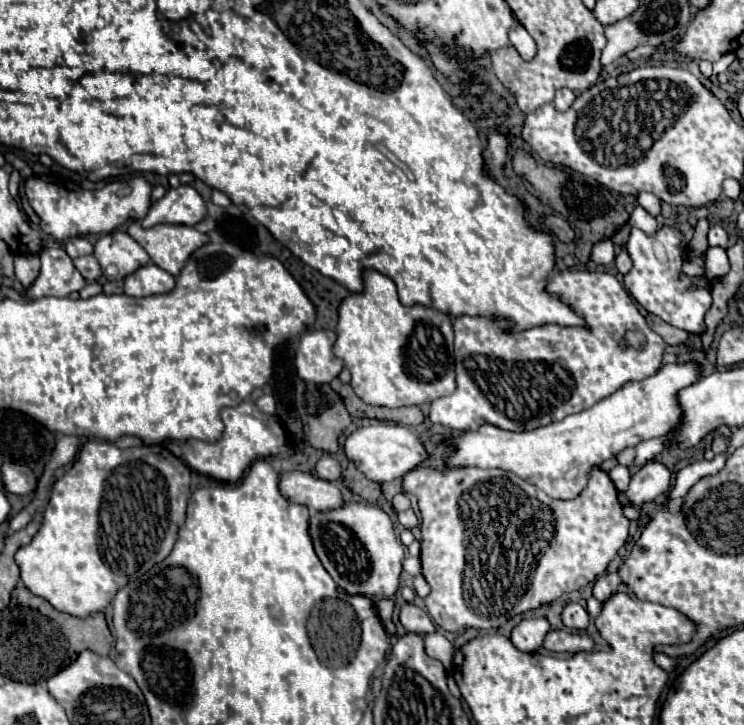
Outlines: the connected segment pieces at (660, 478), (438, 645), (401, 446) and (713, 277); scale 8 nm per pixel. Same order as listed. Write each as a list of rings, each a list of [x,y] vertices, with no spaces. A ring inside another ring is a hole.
[[[652,460],[632,476],[626,494],[636,504],[642,504],[642,502],[656,500],[660,494],[666,494],[668,490],[670,490],[668,466],[658,460]]]
[[[432,632],[424,636],[424,644],[426,644],[426,654],[430,658],[436,658],[444,664],[444,668],[448,672],[452,672],[452,658],[454,658],[454,644],[440,632]]]
[[[378,422],[372,426],[364,426],[358,428],[354,432],[350,432],[346,436],[346,444],[344,444],[344,454],[348,456],[350,462],[354,462],[354,466],[370,480],[374,482],[390,482],[394,478],[400,478],[402,474],[406,474],[408,470],[420,466],[428,452],[424,448],[424,444],[420,442],[420,438],[416,434],[412,434],[406,426],[400,424],[386,424],[386,422]]]
[[[708,248],[704,254],[704,264],[706,264],[706,278],[710,282],[716,282],[720,276],[724,276],[728,272],[728,256],[724,248]]]

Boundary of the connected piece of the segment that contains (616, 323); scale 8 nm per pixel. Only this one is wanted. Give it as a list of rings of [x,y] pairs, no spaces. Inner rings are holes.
[[[560,270],[548,278],[546,290],[560,296],[560,300],[574,310],[586,326],[558,326],[544,324],[528,330],[510,332],[514,322],[508,318],[486,318],[486,316],[456,316],[454,322],[454,352],[456,352],[456,392],[438,398],[430,406],[430,422],[440,424],[448,430],[474,430],[484,422],[490,422],[504,430],[534,430],[550,422],[562,420],[568,414],[582,412],[584,408],[594,406],[596,402],[614,394],[620,386],[630,380],[644,380],[652,376],[664,356],[666,342],[654,330],[648,328],[644,316],[638,312],[628,290],[616,280],[616,276],[606,272],[588,272],[588,270]],[[628,330],[638,330],[646,336],[642,348],[624,344]]]

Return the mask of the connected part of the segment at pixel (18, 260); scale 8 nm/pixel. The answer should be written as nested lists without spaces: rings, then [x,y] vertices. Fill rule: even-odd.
[[[16,254],[14,256],[14,268],[16,268],[16,278],[22,282],[24,288],[28,288],[38,272],[40,272],[40,256],[38,254]]]

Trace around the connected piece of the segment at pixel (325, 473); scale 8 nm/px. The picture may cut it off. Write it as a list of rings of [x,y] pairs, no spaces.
[[[324,454],[318,462],[316,462],[316,474],[322,480],[338,480],[340,478],[340,464],[336,462],[336,458],[332,454]]]

